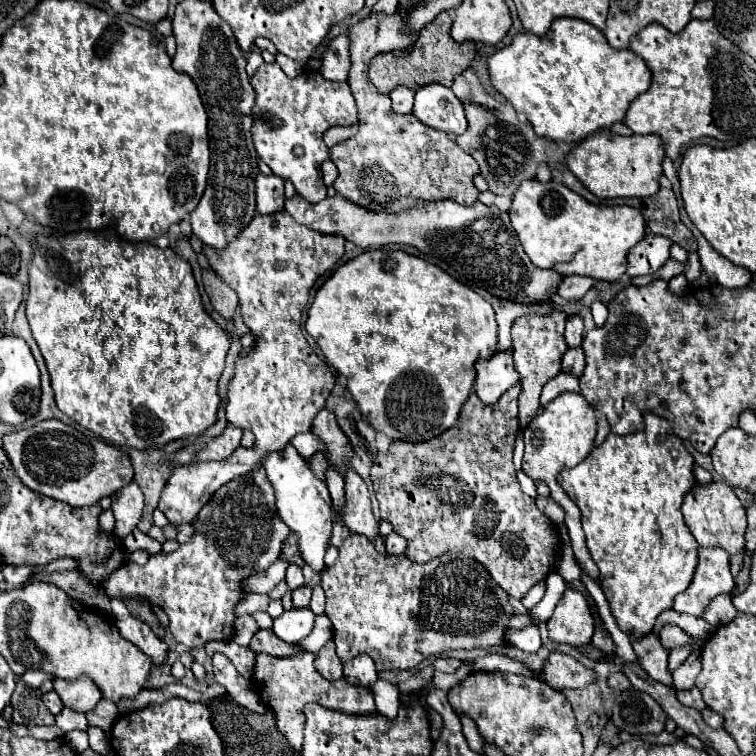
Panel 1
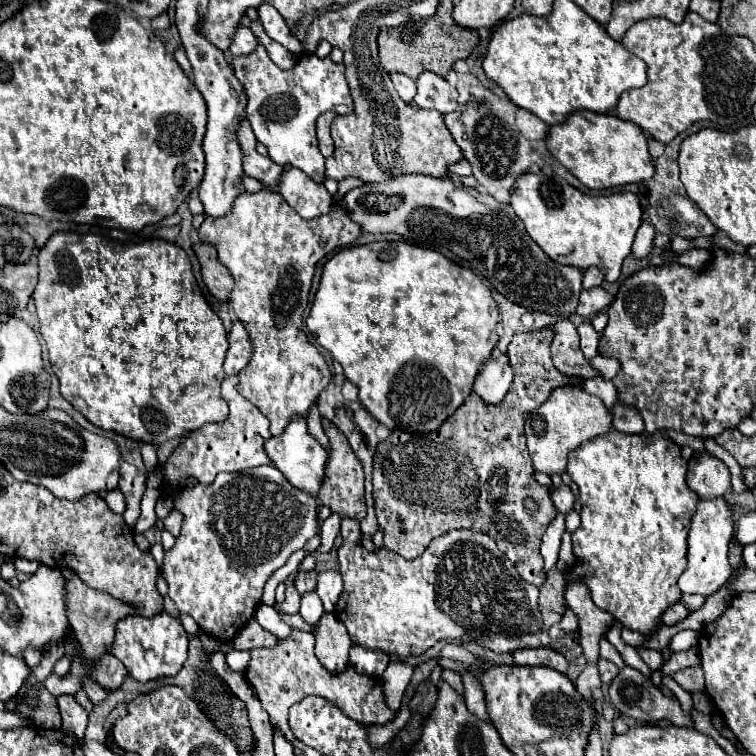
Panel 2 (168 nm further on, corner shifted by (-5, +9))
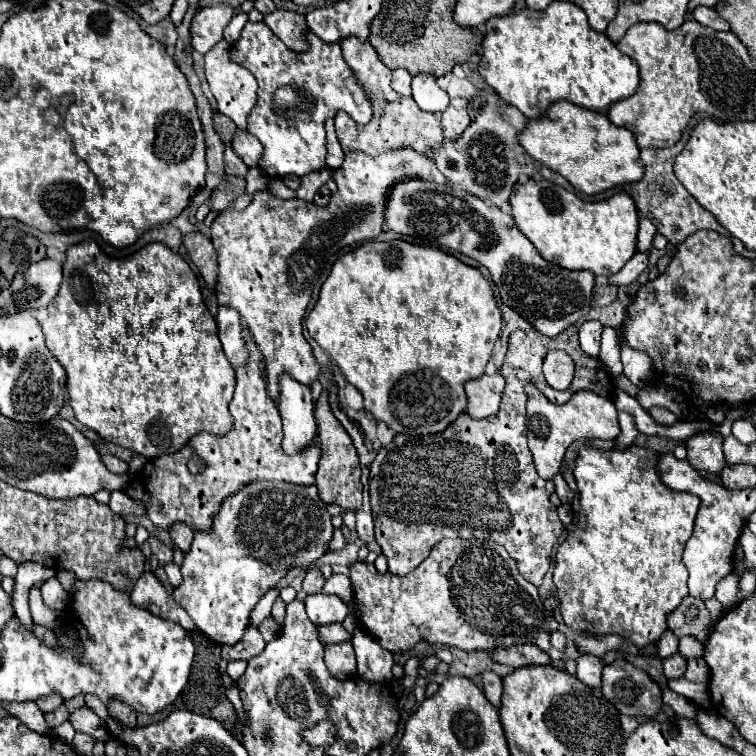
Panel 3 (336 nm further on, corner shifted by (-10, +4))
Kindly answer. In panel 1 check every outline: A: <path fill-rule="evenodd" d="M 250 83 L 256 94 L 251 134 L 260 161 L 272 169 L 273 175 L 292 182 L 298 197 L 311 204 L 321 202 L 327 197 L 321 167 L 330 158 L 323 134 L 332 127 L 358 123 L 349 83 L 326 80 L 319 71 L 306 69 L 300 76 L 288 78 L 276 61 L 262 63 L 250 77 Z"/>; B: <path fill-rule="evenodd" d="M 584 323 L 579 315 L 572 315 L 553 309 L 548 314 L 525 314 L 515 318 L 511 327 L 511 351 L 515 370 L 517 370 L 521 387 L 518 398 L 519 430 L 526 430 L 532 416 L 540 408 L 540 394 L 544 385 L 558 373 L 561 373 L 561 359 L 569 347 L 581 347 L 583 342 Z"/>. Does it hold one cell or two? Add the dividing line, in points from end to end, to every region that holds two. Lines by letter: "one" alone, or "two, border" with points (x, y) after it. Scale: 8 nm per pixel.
A: one
B: two, border (569, 317), (564, 324), (563, 331), (564, 341), (568, 347)

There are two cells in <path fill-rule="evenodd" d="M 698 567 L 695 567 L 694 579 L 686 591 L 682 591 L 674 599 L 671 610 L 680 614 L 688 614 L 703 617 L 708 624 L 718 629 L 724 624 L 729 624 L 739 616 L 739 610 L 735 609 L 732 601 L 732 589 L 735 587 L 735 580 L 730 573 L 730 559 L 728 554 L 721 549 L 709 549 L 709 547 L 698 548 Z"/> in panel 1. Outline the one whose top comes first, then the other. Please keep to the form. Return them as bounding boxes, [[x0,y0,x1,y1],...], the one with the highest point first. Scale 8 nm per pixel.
[[671,548,735,618],[703,593,739,629]]

